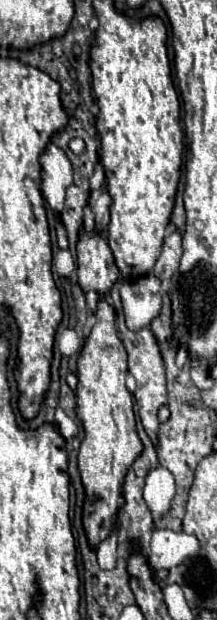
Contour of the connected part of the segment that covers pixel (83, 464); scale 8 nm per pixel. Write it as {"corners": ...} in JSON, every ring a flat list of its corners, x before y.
{"corners":[[105,297,97,299,95,325,85,339,85,345,77,359,77,415,83,421,85,439,79,449,79,471,85,485,83,525,87,531,89,545,95,549,101,539,113,531,113,519,117,509,123,505,121,485,127,469,143,451,141,439,135,431,133,399,125,385,127,375,127,353,117,337,115,309]]}

